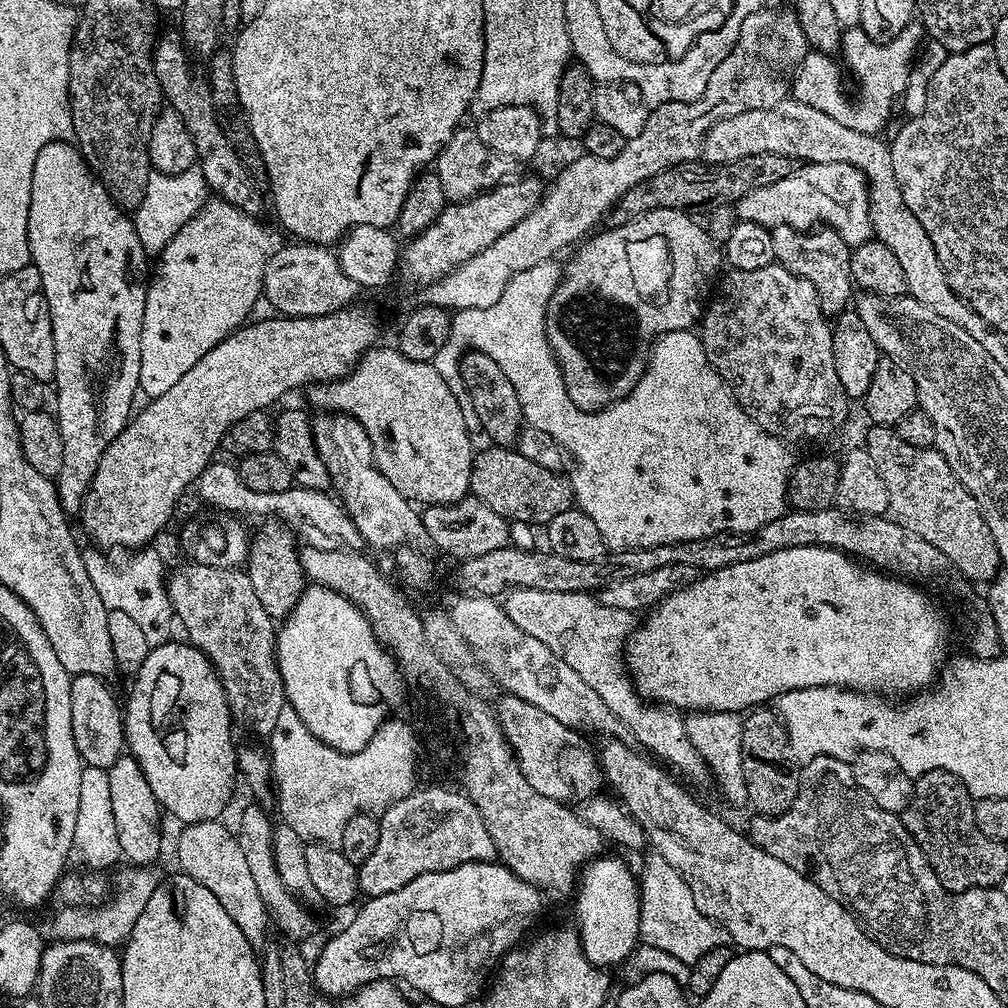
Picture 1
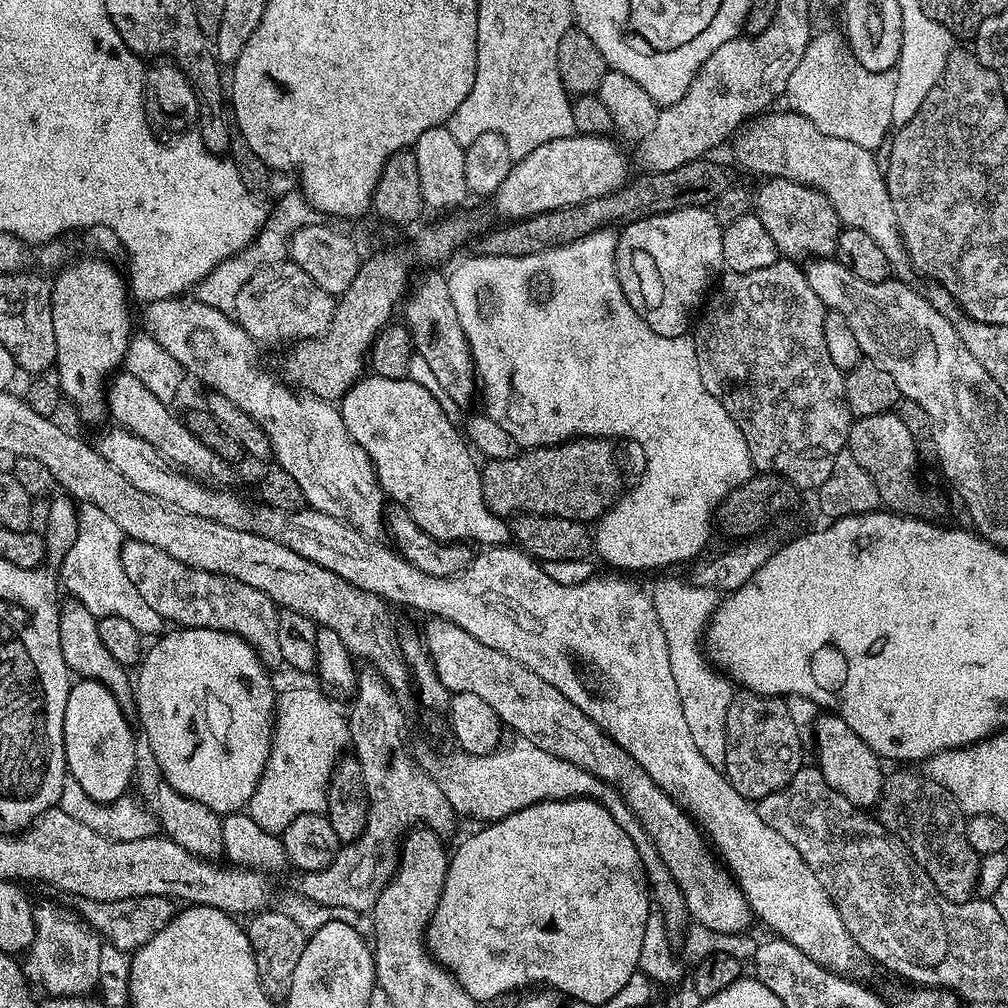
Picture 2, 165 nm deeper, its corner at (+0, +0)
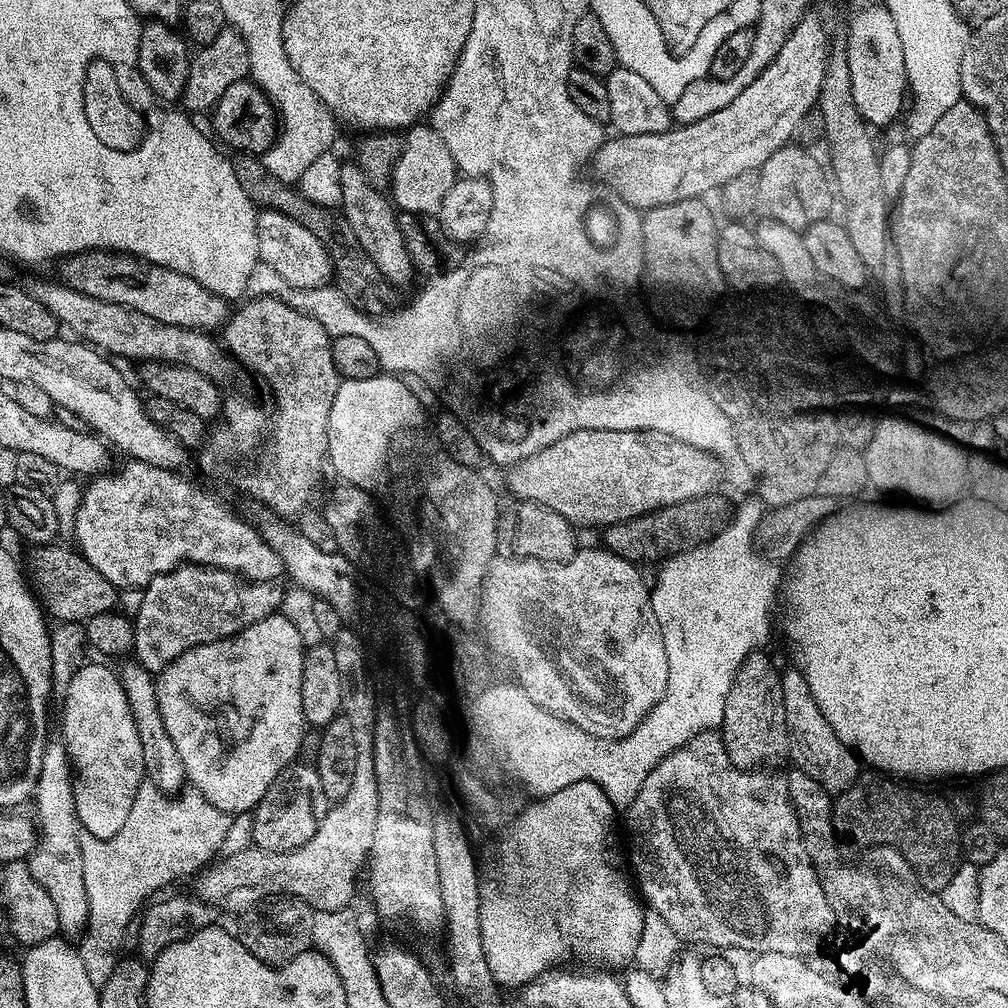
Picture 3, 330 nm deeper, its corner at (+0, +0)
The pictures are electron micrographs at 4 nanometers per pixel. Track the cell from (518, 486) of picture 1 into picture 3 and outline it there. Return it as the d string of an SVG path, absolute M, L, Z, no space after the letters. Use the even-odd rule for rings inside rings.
M581 427L576 432L571 432L562 438L558 438L553 444L546 446L546 450L540 450L538 454L530 454L530 458L519 460L516 464L511 465L507 472L508 488L513 492L513 497L516 500L529 500L530 502L538 502L539 504L550 506L550 510L558 510L558 514L562 514L562 518L566 518L580 530L583 530L583 528L603 530L623 520L632 520L635 516L647 516L648 513L656 512L660 508L673 508L676 504L690 502L694 498L702 498L703 496L719 493L721 491L720 483L726 480L726 466L716 456L710 455L704 450L698 450L696 446L690 446L665 432L659 432L658 430L635 432L634 430L606 430L605 428Z

